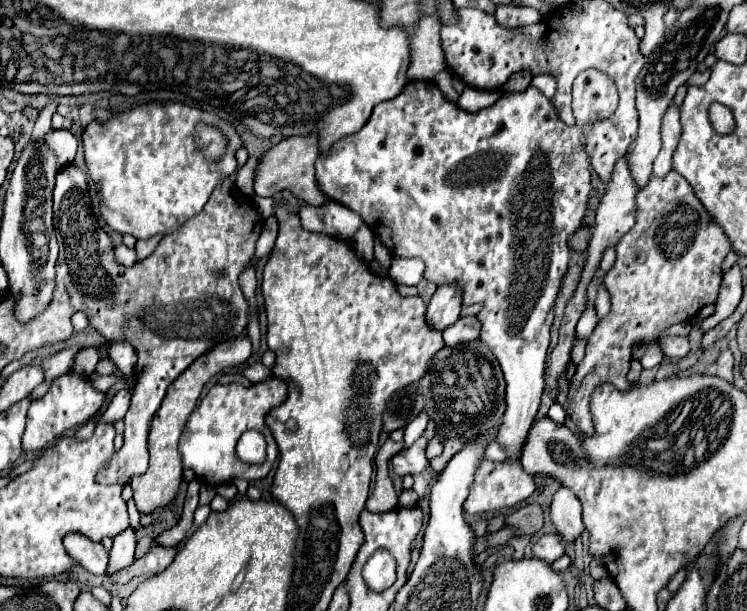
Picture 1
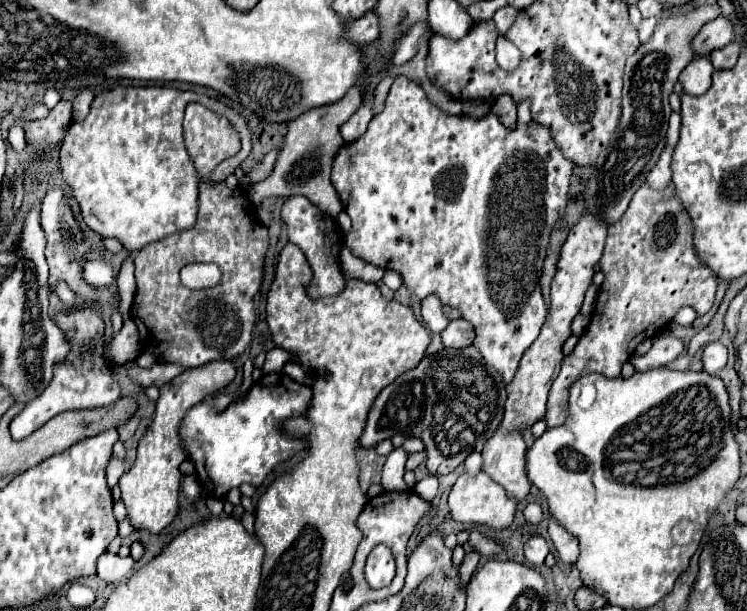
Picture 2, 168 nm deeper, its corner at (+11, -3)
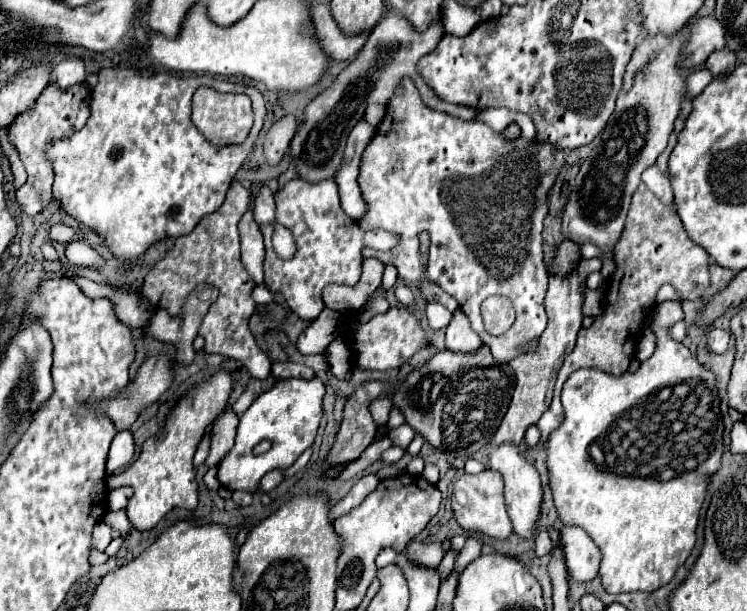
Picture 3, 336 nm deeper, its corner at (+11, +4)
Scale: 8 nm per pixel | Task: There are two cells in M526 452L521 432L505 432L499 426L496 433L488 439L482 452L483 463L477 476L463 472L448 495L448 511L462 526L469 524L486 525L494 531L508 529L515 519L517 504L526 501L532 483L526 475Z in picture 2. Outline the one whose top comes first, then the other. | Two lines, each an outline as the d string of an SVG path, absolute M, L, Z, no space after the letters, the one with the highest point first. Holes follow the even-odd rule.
M501 426L486 441L482 452L481 470L502 485L516 503L526 501L532 488L526 475L526 452L528 445L521 432L505 432Z
M483 470L477 476L469 476L467 472L463 472L458 478L448 495L448 511L450 511L451 518L462 526L486 525L494 531L503 531L513 524L518 503L507 496L502 485L498 485Z

